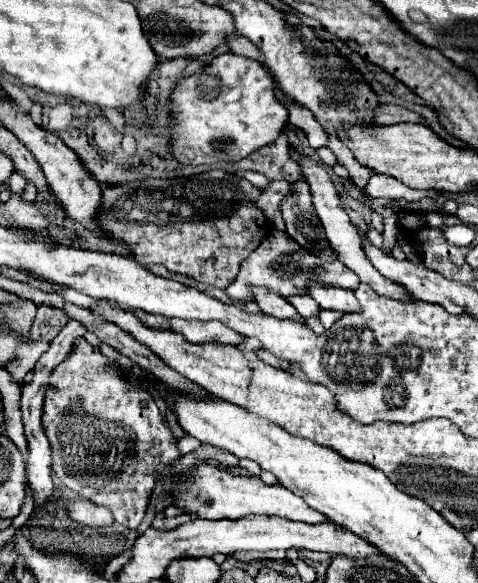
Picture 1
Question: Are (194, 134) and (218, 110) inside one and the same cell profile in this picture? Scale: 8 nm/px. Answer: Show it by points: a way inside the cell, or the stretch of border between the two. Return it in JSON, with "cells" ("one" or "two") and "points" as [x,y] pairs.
{"cells":"one","points":[[212,132]]}

